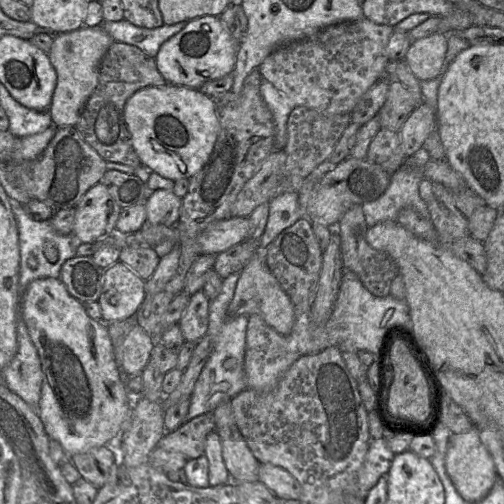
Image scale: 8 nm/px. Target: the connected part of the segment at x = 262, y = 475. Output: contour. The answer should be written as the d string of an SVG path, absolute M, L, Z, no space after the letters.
M270 463L260 464L258 477L278 498L300 500L300 483L284 468Z

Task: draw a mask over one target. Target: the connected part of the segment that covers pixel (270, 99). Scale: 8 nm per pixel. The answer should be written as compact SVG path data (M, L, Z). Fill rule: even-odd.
M262 78L260 90L274 118L276 127L275 150L283 150L287 143L287 121L296 105L267 79Z

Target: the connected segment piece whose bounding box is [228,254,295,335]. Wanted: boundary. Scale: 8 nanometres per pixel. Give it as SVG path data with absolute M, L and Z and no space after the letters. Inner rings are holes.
M254 254L240 272L234 296L228 307L230 317L258 315L278 333L287 335L295 322L295 306L288 294L270 272L265 261Z

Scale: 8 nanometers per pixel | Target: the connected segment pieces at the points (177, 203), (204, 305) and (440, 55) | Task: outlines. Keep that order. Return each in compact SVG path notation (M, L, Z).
M158 189L146 199L147 221L150 224L176 225L180 216L182 199L173 190Z
M203 290L192 294L178 325L185 341L196 343L208 329L210 300Z
M433 33L413 41L405 55L405 61L419 81L439 76L446 68L448 40L443 33Z

